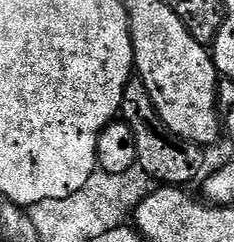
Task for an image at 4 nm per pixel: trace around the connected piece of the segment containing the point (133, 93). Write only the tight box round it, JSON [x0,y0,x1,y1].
[120,80,205,188]

